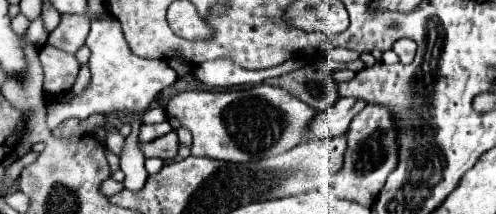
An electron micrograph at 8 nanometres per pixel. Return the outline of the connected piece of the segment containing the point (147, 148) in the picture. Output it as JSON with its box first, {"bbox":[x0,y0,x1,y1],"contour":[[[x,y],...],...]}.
{"bbox":[140,132,178,160],"contour":[[[168,132],[166,136],[160,136],[152,142],[140,142],[140,150],[146,158],[156,156],[162,160],[172,160],[178,154],[178,136],[176,132]]]}

